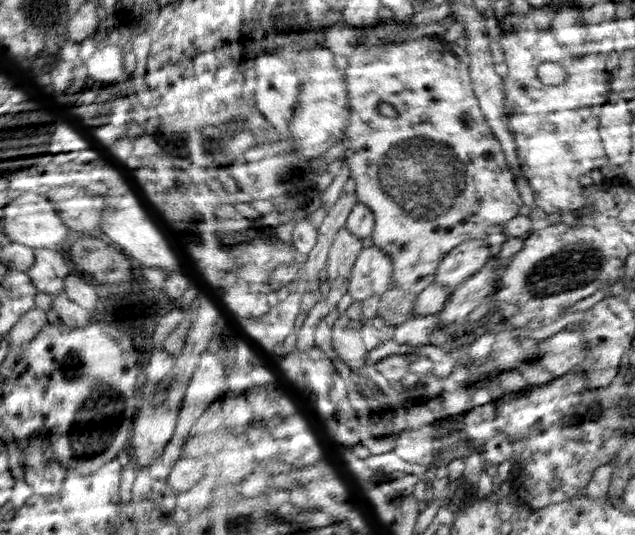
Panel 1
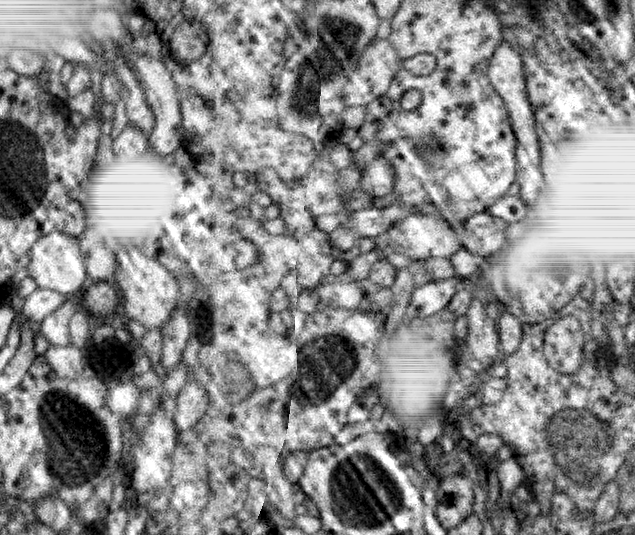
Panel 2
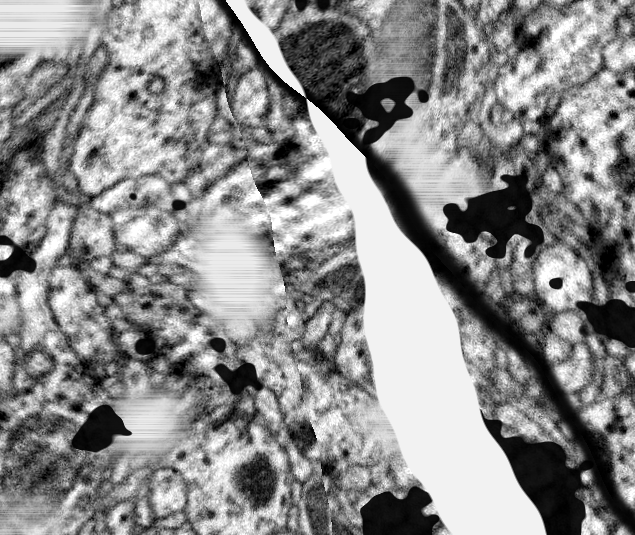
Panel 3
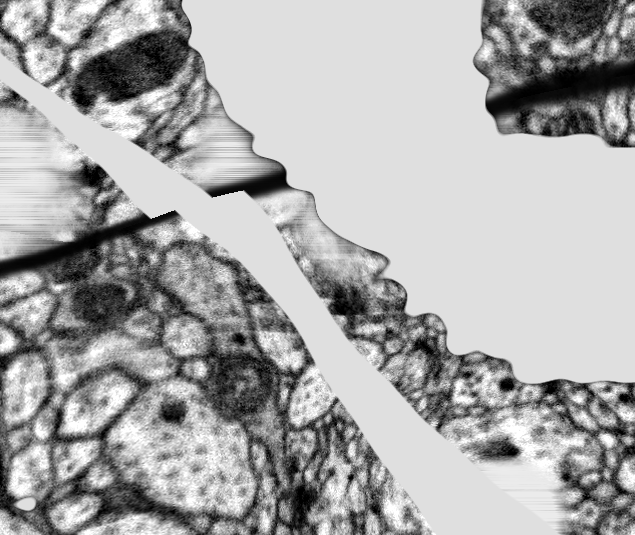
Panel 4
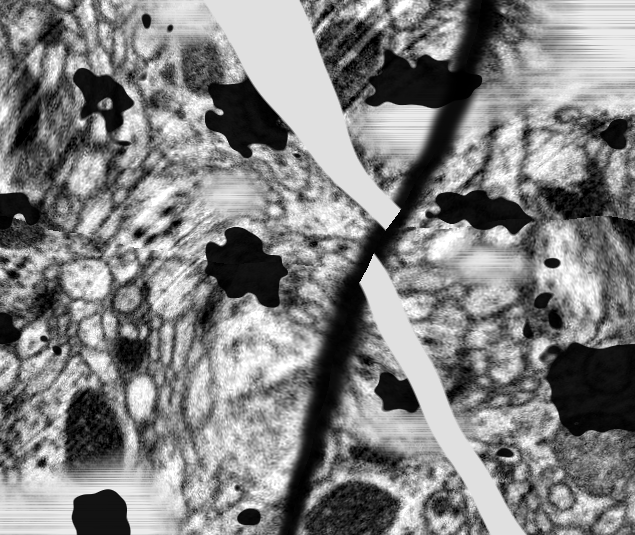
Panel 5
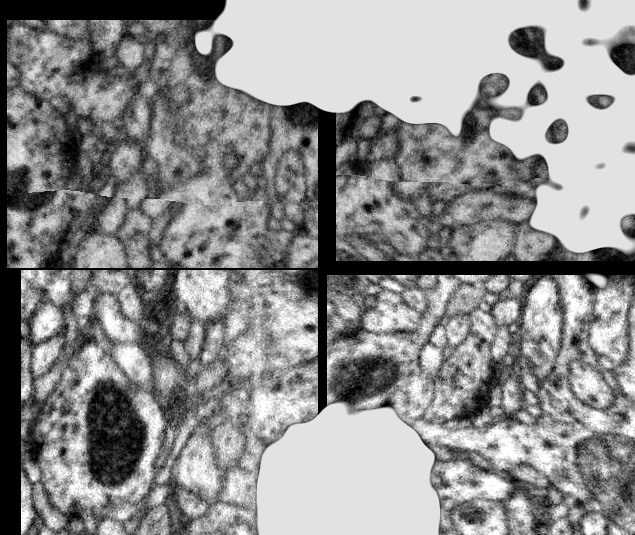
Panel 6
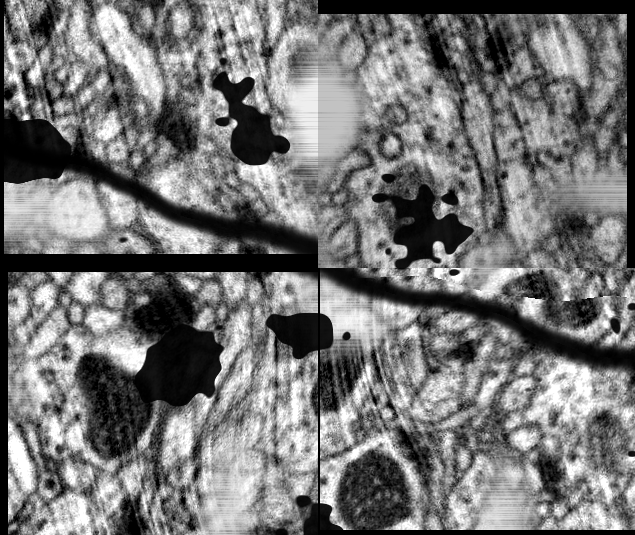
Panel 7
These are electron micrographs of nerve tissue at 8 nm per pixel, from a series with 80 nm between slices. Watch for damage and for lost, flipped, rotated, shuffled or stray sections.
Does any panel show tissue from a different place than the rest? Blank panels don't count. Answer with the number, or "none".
4

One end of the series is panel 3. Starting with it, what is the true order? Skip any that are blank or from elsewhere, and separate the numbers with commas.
3, 6, 5, 2, 7, 1

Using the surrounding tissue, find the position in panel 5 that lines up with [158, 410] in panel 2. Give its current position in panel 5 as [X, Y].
[168, 413]

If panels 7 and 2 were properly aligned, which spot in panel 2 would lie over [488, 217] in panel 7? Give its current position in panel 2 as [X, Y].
[520, 168]

